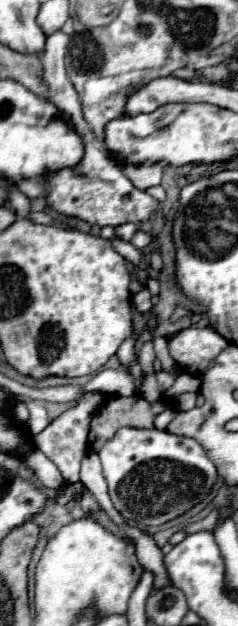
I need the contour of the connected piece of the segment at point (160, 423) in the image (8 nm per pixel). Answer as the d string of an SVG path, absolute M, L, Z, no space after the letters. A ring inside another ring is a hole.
M167 408L165 412L161 412L161 414L155 418L155 428L157 428L157 430L165 430L167 424L175 418L175 414L177 414L175 408Z

